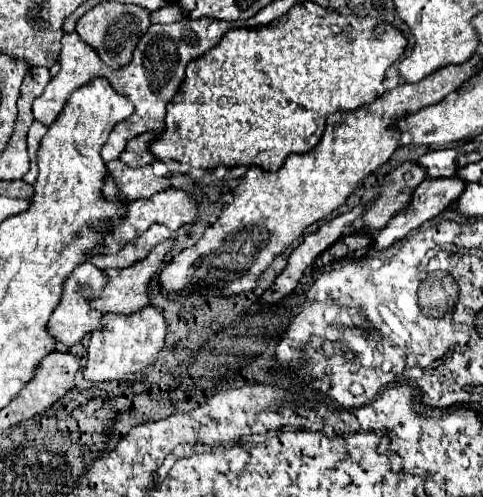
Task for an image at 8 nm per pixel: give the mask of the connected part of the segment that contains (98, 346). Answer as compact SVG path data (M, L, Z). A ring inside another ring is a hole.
M145 307L133 315L103 315L103 329L91 333L85 379L93 383L123 379L125 375L155 363L159 351L163 349L165 331L165 317L155 307Z

